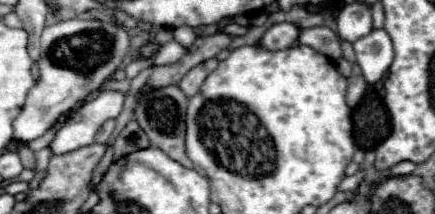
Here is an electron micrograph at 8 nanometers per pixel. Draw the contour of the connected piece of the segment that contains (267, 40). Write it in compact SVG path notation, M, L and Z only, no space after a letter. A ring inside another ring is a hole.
M277 23L271 29L265 31L265 35L257 41L257 47L267 49L267 51L277 51L277 49L287 49L297 41L299 29L291 23Z

